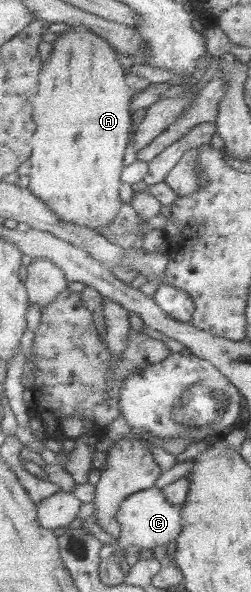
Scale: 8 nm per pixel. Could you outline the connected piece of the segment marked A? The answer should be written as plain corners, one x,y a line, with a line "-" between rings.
87,25
70,26
63,34
59,35
59,39
53,44
53,51
50,57
44,61
44,68
42,68
40,87
40,97
42,101
38,103
38,125
44,125
38,129
38,133
35,137
35,150
31,157
31,174
30,174
30,189
33,193
42,199
48,207
52,208
52,211
56,211
60,215
60,219
72,223
72,225
82,225
86,229
92,229
92,231
99,232
100,229
106,229
110,225
114,225
114,221
117,220
118,215
122,213
122,207
126,205
122,202
122,195
120,195
120,189
124,185
123,173
125,172
124,157
126,157
126,149
130,144
130,131
132,131
132,114
134,111
130,109
132,107
133,97
135,97
140,91
136,88
130,88
128,81
126,81
126,71
124,71
124,65
122,61
118,59
118,51
109,42
106,41
104,36
97,34
94,30
91,30

